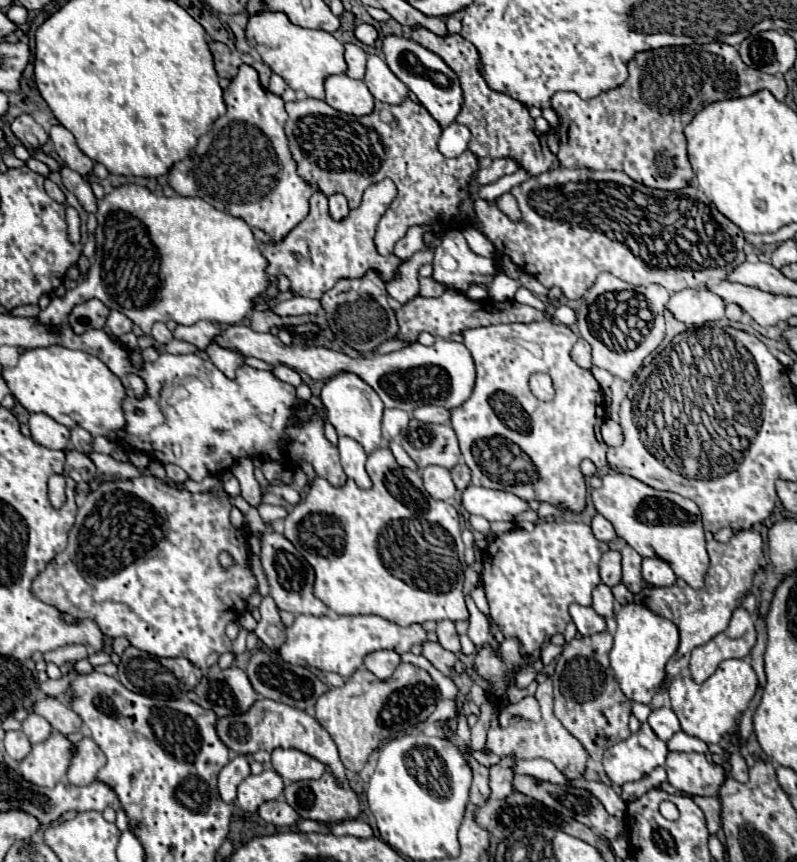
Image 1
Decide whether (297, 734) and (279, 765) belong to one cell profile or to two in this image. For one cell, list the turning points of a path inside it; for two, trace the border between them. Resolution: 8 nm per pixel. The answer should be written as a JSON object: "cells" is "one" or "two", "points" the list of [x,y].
{"cells":"two","points":[[271,753],[276,748],[300,750],[300,752],[305,752],[312,756],[312,758],[323,762],[328,770]]}

